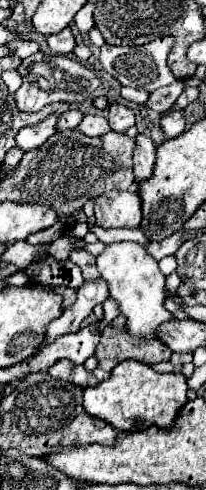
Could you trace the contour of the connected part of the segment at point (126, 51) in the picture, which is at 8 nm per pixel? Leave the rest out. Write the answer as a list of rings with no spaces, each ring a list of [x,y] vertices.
[[[160,37],[156,41],[150,41],[148,45],[138,45],[138,47],[102,45],[100,63],[108,75],[112,75],[114,79],[120,81],[120,85],[136,87],[136,89],[144,89],[144,91],[152,93],[152,91],[156,91],[164,85],[170,85],[174,81],[174,75],[170,73],[170,69],[166,65],[166,55],[170,51],[172,41],[174,41],[172,37]]]

